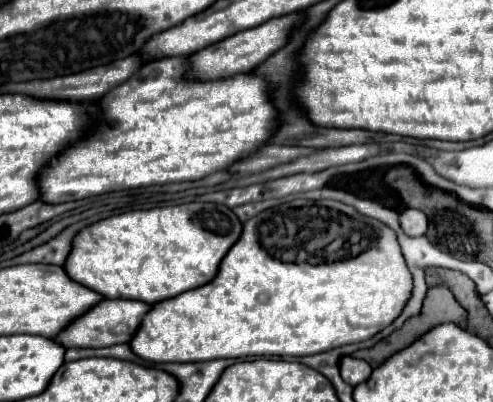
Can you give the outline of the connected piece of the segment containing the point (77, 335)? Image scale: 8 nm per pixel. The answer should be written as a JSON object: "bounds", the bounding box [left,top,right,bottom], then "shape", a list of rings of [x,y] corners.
{"bounds":[55,300,149,348],"shape":[[[101,300],[93,308],[89,308],[85,314],[75,318],[69,326],[65,326],[57,336],[55,342],[59,342],[63,348],[103,348],[103,346],[115,346],[115,344],[127,344],[135,330],[139,328],[143,316],[149,312],[149,304],[137,302],[137,300]]]}

